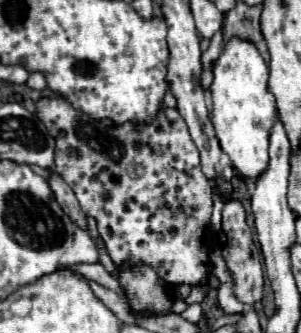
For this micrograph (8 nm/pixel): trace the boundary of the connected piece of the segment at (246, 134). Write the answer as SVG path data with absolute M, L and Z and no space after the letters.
M232 37L226 41L220 57L214 61L214 81L210 85L210 93L214 103L212 125L216 129L216 137L220 141L222 151L228 153L234 169L242 177L258 177L268 165L268 133L272 129L272 121L276 121L276 99L268 89L268 65L264 63L252 41L240 37Z

